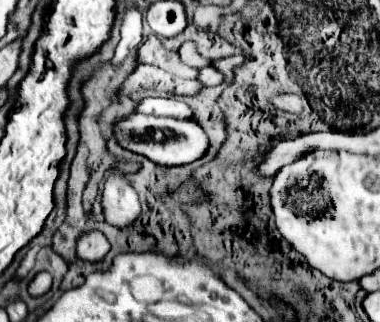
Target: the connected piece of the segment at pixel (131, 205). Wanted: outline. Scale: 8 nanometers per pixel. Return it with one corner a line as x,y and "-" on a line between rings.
110,169
110,177
104,185
102,205
104,205
104,219
118,229
130,227
140,215
138,193
122,171

